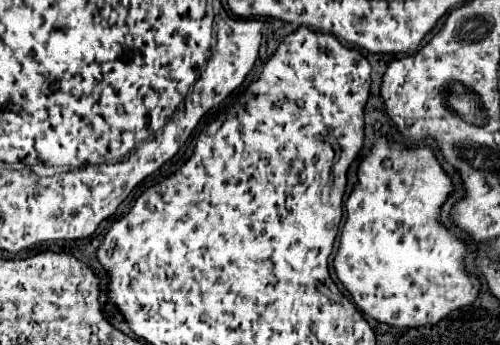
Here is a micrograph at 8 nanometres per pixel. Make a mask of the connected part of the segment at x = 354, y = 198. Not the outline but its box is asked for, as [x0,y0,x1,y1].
[334,138,480,326]

